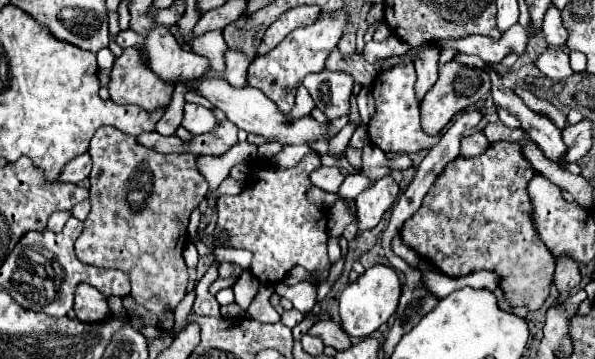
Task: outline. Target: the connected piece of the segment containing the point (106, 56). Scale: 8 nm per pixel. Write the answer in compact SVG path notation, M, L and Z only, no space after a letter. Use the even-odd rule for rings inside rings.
M108 47L101 49L97 55L97 64L99 69L111 69L114 65L116 57Z

